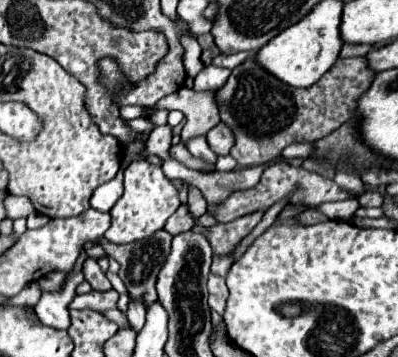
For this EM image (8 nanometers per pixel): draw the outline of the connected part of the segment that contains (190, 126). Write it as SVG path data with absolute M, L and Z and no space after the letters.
M181 88L150 107L145 117L150 117L158 109L181 110L185 114L185 126L181 132L181 144L193 140L193 136L207 136L219 120L219 110L213 92L193 92L191 88Z

